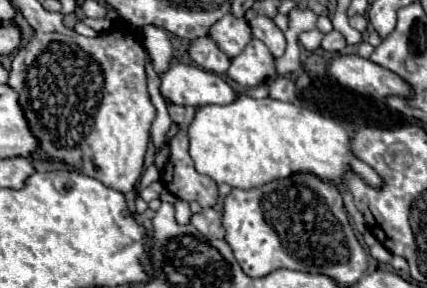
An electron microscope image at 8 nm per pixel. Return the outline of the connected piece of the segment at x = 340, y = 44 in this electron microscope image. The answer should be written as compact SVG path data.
M337 30L325 34L325 38L323 38L323 42L321 42L321 48L327 50L327 52L341 52L345 46L347 46L347 44L345 44L345 38L343 38Z

